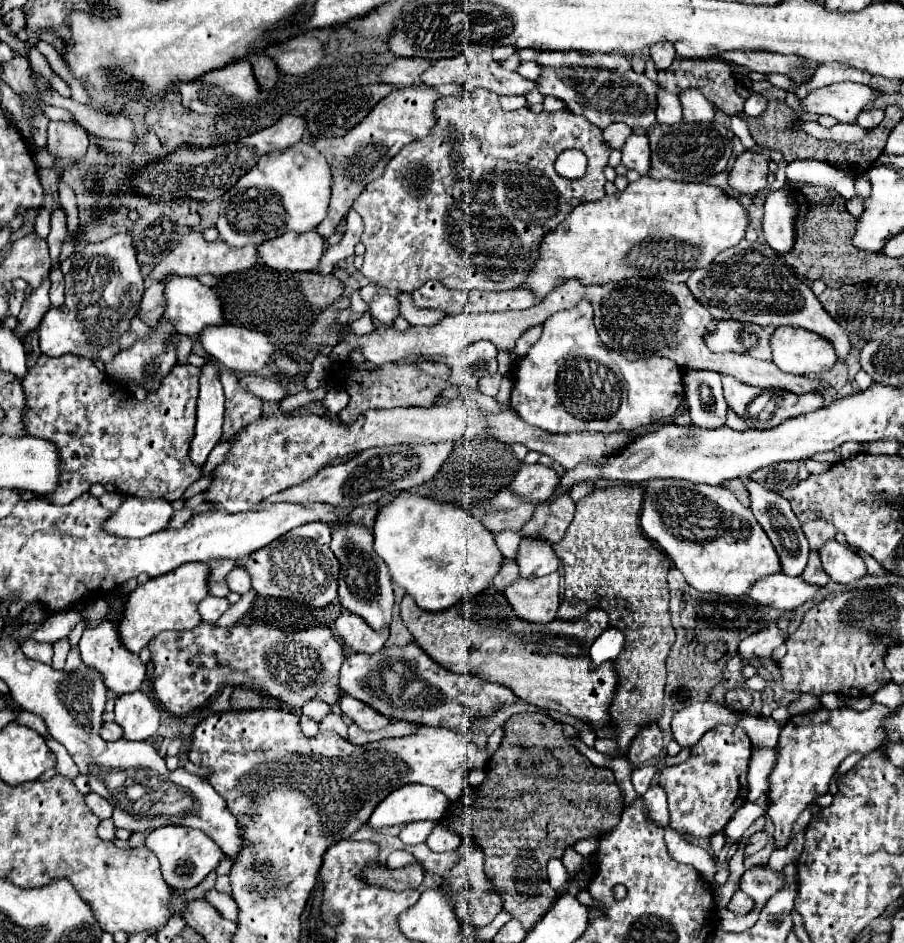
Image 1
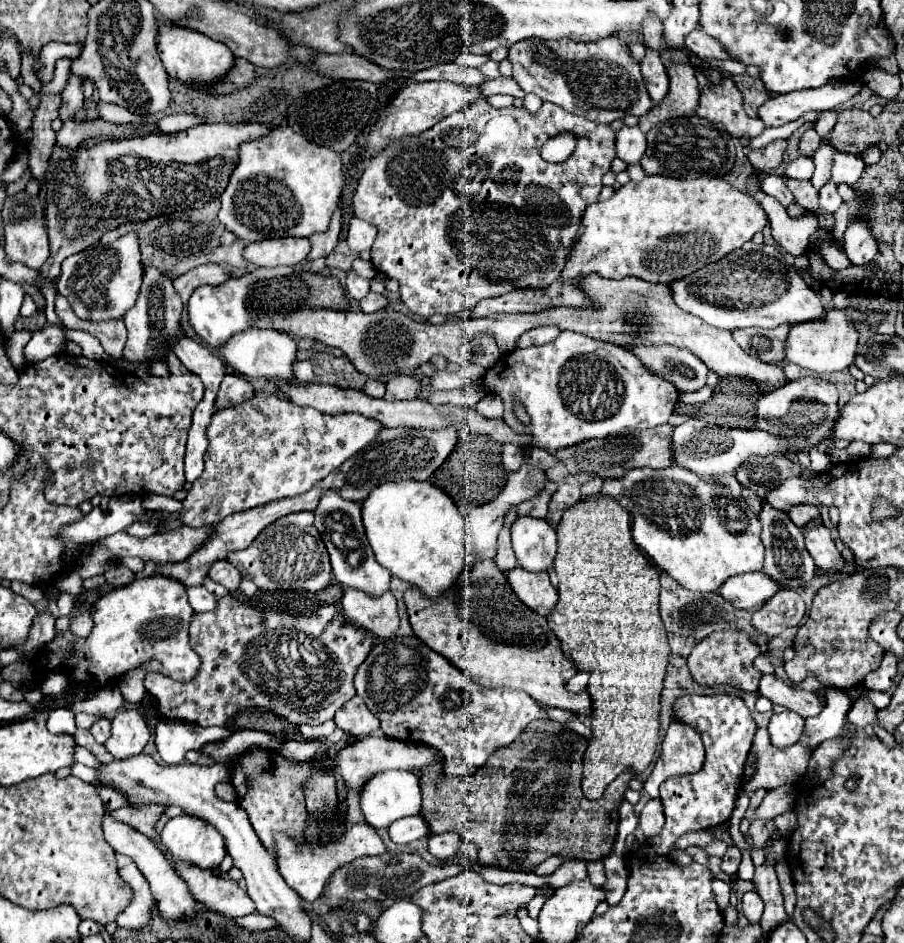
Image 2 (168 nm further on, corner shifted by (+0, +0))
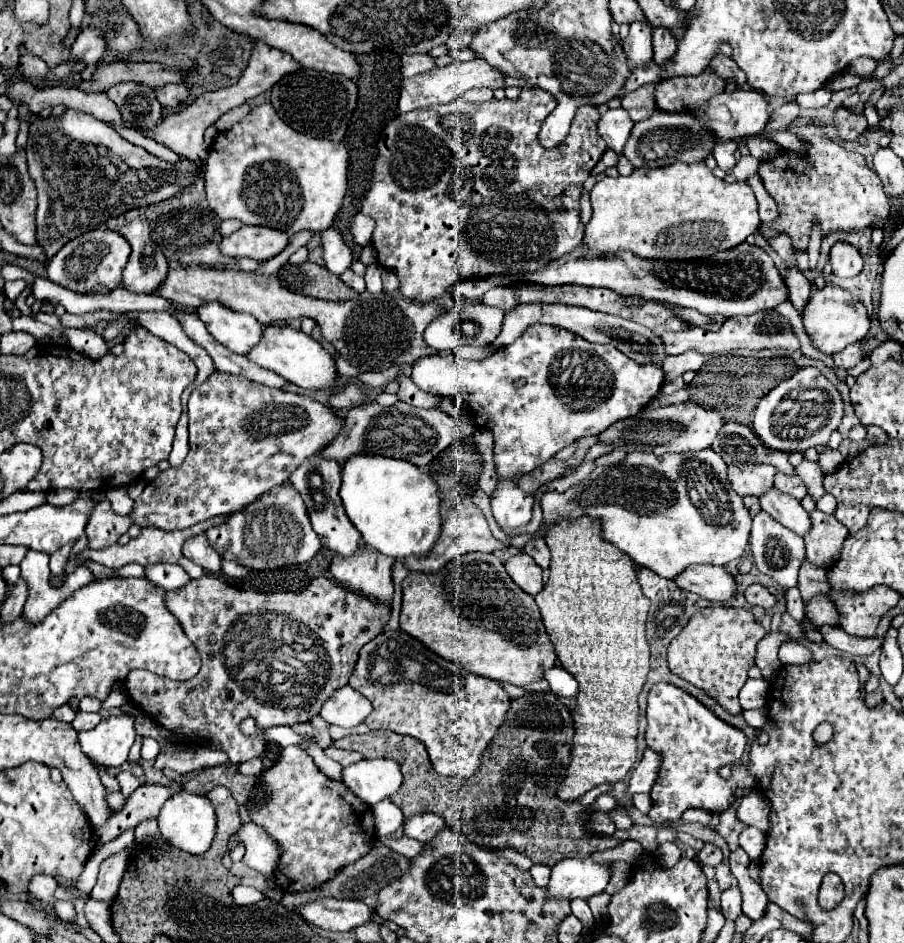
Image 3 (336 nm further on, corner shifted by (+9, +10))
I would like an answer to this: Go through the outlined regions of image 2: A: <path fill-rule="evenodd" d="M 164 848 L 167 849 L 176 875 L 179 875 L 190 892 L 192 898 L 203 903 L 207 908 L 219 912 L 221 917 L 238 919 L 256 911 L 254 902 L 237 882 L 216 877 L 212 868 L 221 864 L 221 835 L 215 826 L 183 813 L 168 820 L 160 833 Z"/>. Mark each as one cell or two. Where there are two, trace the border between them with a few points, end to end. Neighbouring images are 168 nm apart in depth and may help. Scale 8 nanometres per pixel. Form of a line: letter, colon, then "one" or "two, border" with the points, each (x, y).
A: two, border (171, 861), (184, 861), (211, 870)

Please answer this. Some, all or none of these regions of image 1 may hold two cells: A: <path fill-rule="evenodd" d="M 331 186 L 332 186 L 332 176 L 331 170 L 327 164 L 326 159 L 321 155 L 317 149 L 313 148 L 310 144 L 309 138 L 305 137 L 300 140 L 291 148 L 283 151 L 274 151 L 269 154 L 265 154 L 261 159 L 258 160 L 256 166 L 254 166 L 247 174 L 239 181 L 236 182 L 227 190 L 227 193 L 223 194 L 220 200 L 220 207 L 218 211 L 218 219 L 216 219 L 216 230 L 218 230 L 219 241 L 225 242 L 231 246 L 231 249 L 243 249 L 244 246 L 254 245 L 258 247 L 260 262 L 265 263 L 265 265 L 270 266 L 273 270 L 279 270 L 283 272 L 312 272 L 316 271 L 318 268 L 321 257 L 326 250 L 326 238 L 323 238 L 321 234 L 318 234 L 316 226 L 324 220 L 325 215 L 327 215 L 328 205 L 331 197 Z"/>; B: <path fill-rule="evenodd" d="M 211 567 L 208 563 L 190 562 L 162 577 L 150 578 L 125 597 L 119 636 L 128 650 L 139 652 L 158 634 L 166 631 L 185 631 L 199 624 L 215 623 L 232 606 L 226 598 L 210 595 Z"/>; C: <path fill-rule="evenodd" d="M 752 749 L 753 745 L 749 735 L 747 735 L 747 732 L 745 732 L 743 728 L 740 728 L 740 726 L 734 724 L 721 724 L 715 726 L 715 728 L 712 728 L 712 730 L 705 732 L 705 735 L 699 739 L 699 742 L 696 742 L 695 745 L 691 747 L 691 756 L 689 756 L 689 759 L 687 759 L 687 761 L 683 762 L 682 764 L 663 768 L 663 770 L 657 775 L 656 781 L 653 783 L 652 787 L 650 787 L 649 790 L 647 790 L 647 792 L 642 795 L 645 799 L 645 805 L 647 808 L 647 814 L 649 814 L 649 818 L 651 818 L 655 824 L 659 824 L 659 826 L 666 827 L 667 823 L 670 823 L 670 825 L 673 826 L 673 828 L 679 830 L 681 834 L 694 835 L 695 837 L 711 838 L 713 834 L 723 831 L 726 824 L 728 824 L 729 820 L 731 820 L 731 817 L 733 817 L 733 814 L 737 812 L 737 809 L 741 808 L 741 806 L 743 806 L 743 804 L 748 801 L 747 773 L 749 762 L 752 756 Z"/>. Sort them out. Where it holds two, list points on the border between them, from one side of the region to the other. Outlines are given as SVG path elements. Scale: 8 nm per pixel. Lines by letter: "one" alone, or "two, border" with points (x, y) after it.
A: two, border (315, 229), (308, 229), (302, 232), (290, 230), (277, 237), (267, 239), (258, 247)
B: two, border (210, 595), (207, 595), (198, 604), (198, 614), (203, 621)
C: two, border (655, 781), (664, 788), (670, 822)

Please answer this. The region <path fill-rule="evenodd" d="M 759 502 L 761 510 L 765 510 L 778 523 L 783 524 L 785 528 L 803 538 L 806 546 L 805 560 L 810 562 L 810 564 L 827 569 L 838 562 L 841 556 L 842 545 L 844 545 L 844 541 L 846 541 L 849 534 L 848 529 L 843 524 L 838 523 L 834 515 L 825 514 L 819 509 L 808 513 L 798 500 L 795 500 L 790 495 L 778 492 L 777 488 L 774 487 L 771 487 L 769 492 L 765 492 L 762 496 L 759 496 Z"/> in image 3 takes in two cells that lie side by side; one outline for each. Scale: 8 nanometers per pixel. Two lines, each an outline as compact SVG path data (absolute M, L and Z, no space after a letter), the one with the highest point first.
M771 487L769 492L759 496L761 510L765 510L794 534L805 538L811 532L812 519L810 513L804 510L802 504L790 495L778 492L777 488Z
M819 509L810 512L811 532L803 539L806 546L805 560L810 564L830 568L838 562L848 529L838 523L836 517Z

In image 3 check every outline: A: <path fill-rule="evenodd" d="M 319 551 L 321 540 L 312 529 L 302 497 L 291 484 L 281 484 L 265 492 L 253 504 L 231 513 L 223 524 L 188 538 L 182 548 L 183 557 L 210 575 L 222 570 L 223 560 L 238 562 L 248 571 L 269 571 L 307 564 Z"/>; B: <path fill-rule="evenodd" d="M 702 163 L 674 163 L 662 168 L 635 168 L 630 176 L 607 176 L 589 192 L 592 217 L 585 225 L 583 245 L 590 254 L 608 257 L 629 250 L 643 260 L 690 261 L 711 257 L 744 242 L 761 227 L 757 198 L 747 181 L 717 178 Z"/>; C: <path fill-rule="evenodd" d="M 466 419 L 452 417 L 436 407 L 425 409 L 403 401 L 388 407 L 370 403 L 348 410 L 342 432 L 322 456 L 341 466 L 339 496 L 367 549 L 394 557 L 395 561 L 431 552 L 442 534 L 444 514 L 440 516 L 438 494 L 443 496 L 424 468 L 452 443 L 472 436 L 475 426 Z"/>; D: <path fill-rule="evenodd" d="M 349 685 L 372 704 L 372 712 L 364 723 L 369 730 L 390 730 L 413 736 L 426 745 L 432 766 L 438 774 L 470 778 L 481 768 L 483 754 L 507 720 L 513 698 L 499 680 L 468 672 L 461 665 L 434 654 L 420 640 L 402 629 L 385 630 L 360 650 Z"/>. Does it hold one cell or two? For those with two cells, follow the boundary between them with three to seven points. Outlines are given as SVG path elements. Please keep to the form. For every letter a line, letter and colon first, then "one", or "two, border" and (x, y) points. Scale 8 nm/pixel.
A: two, border (206, 534), (209, 545), (223, 559)
B: one
C: two, border (342, 466), (352, 455), (373, 454), (405, 459), (423, 470)
D: one

